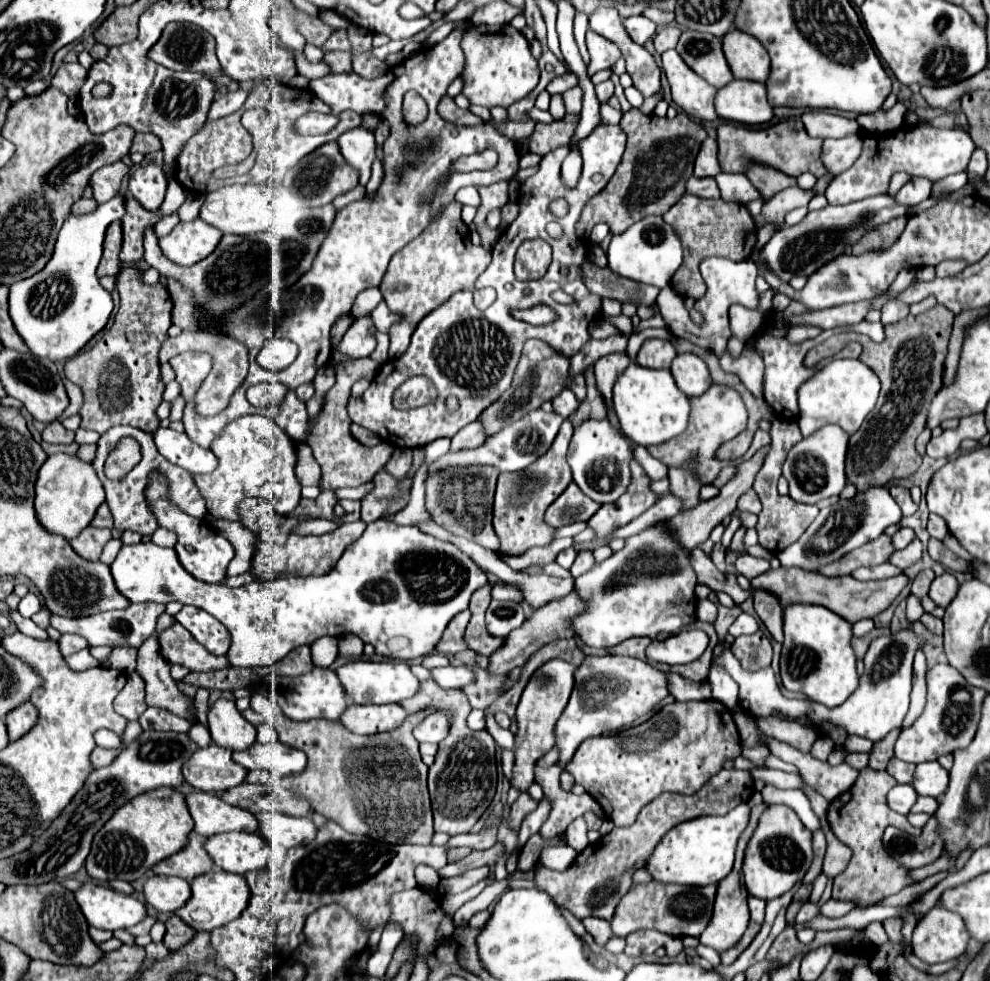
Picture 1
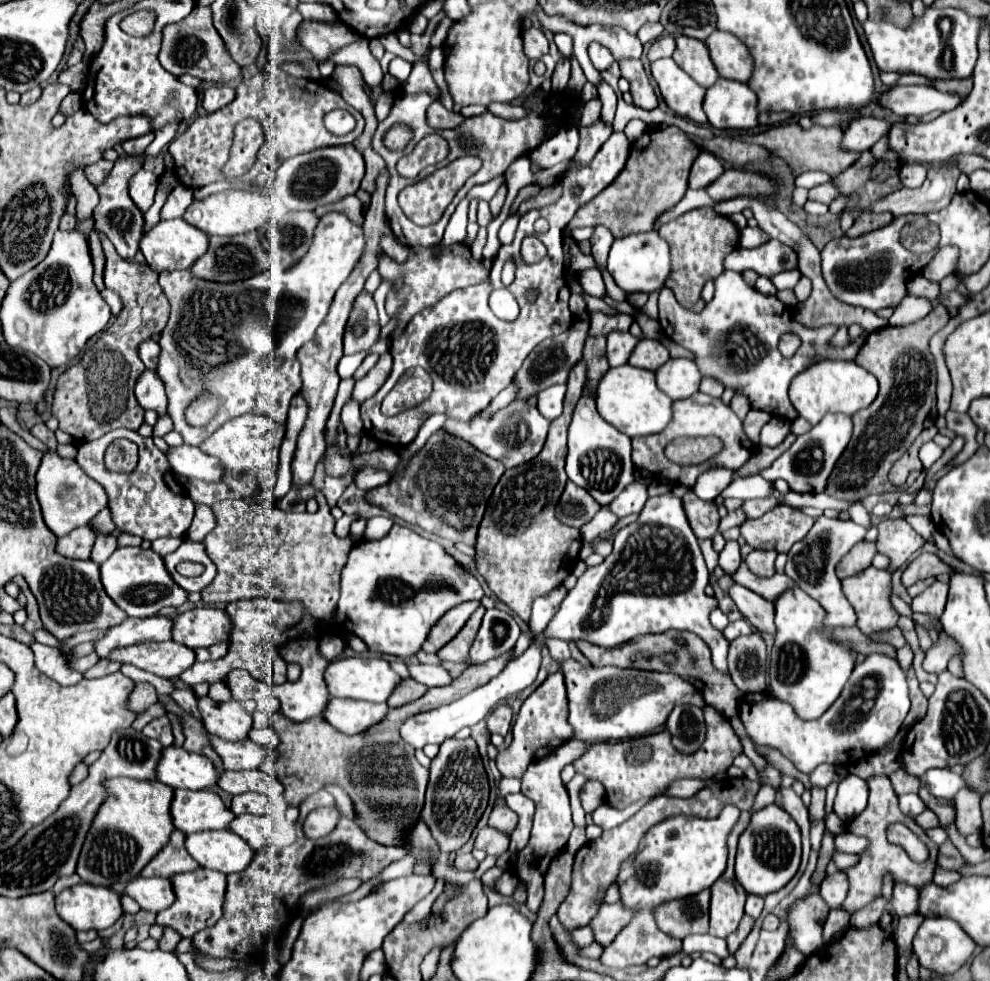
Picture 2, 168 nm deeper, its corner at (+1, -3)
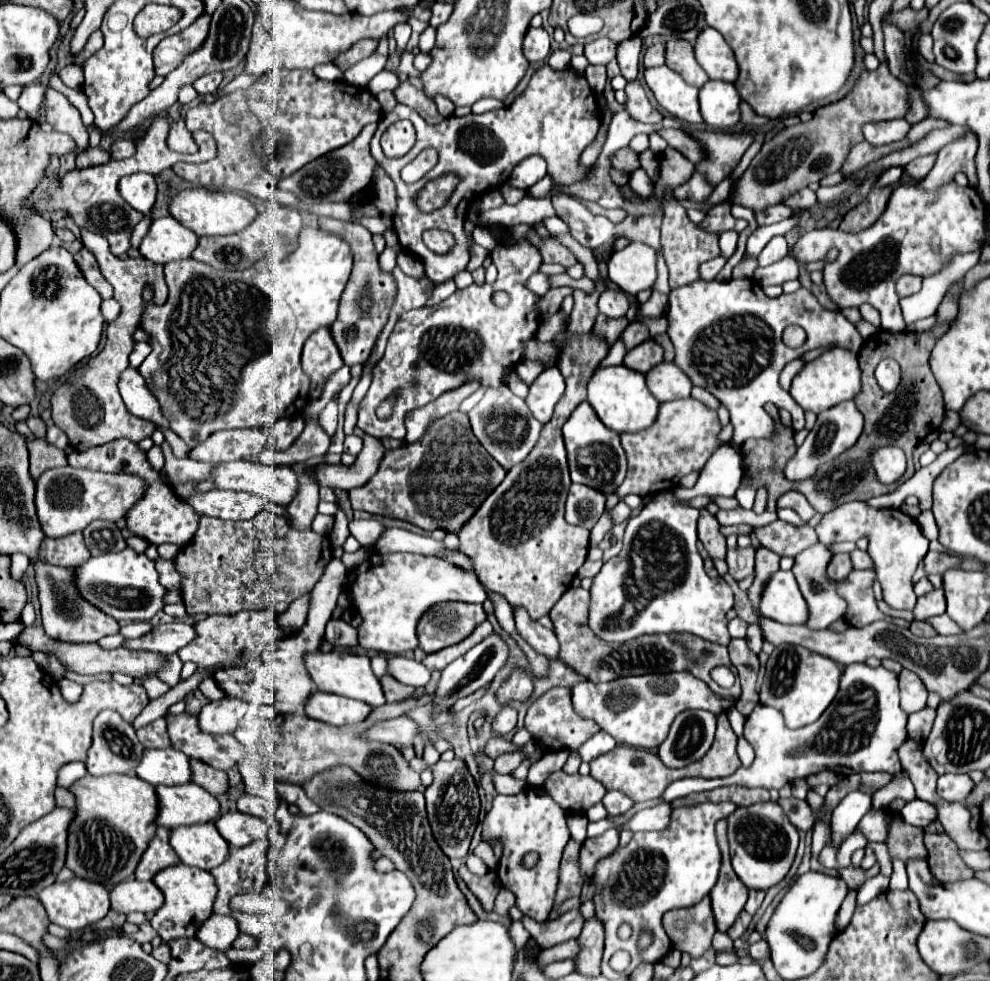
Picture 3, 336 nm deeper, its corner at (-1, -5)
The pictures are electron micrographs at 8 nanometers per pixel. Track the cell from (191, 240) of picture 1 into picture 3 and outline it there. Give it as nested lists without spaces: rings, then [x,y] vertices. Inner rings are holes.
[[[172,216],[152,220],[148,234],[142,238],[140,254],[156,264],[188,258],[198,244],[198,236]]]

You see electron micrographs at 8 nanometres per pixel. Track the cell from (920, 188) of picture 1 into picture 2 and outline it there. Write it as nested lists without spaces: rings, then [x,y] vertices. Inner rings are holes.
[[[918,164],[900,168],[900,178],[902,178],[904,188],[918,188],[926,180],[926,168],[922,168]]]

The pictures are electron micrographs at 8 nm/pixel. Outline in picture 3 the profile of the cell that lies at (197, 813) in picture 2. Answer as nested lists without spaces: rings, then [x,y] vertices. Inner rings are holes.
[[[188,782],[184,786],[156,786],[156,824],[166,828],[210,822],[220,816],[220,804],[204,788]]]

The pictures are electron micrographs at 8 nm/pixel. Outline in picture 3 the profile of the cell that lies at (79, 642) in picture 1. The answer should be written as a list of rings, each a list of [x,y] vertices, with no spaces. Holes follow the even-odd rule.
[[[120,632],[112,634],[112,636],[104,636],[104,638],[98,640],[98,644],[102,648],[120,648],[120,646],[124,646],[124,642],[126,642],[126,638]]]

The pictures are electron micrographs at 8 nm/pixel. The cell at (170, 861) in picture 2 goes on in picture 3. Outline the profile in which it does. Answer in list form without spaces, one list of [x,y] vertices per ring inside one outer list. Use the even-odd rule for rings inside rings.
[[[158,826],[152,842],[148,844],[134,876],[136,880],[152,880],[156,872],[168,868],[168,866],[174,866],[178,864],[180,860],[176,858],[176,852],[172,850],[172,846],[168,844],[168,834],[170,830],[164,828],[164,826]]]

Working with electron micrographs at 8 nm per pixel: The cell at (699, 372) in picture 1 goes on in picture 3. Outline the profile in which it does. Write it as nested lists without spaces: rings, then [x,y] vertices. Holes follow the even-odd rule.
[[[662,362],[646,372],[646,386],[658,402],[688,398],[692,390],[692,382],[674,362]]]

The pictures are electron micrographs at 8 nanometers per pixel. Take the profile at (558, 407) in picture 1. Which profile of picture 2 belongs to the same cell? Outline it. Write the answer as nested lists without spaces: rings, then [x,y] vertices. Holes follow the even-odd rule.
[[[558,384],[542,390],[538,394],[538,410],[542,412],[542,416],[546,416],[548,420],[558,418],[564,408],[564,394],[566,394],[566,386],[558,386]]]

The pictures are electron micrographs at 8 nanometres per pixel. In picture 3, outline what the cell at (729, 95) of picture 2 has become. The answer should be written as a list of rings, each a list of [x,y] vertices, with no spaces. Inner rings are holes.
[[[710,80],[704,88],[700,88],[700,114],[704,122],[712,128],[726,130],[732,128],[740,120],[740,96],[736,94],[734,84]]]

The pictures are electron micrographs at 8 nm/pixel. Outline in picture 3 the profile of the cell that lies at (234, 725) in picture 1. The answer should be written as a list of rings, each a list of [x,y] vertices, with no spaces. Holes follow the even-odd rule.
[[[224,696],[204,706],[198,714],[198,722],[200,722],[200,728],[208,734],[230,734],[236,730],[244,714],[246,714],[244,700]]]

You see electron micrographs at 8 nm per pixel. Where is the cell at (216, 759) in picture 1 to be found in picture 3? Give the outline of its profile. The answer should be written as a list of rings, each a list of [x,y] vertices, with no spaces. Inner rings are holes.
[[[166,748],[166,750],[144,750],[140,764],[136,766],[138,778],[146,780],[152,786],[166,784],[166,786],[176,786],[176,784],[186,784],[190,782],[190,760],[186,754]]]

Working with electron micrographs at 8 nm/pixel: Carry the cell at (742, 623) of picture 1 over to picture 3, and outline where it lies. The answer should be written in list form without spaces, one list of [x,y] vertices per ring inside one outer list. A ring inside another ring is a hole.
[[[734,618],[728,624],[728,630],[730,630],[732,638],[746,638],[746,628],[748,628],[748,624],[742,618]]]

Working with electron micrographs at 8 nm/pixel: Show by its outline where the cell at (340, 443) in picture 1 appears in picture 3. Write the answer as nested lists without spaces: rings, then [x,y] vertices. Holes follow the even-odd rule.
[[[452,412],[444,418],[434,420],[426,428],[420,440],[412,444],[404,444],[396,450],[386,450],[380,460],[378,472],[364,486],[350,490],[348,496],[350,496],[352,510],[364,510],[368,514],[406,520],[414,526],[420,526],[426,532],[432,532],[436,528],[446,528],[454,532],[464,522],[468,522],[468,518],[478,510],[478,506],[486,500],[486,496],[504,480],[504,476],[506,470],[498,462],[488,458],[480,442],[476,442],[476,436],[468,426],[468,416],[464,412]]]

